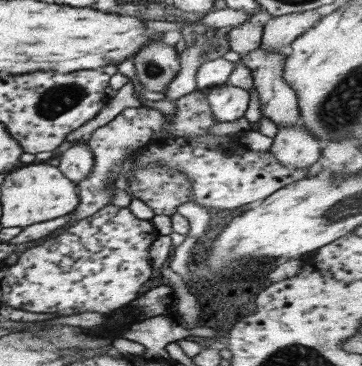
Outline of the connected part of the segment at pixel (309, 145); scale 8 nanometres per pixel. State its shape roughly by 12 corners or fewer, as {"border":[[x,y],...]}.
{"border":[[297,113],[268,151],[287,168],[307,170],[323,143]]}

